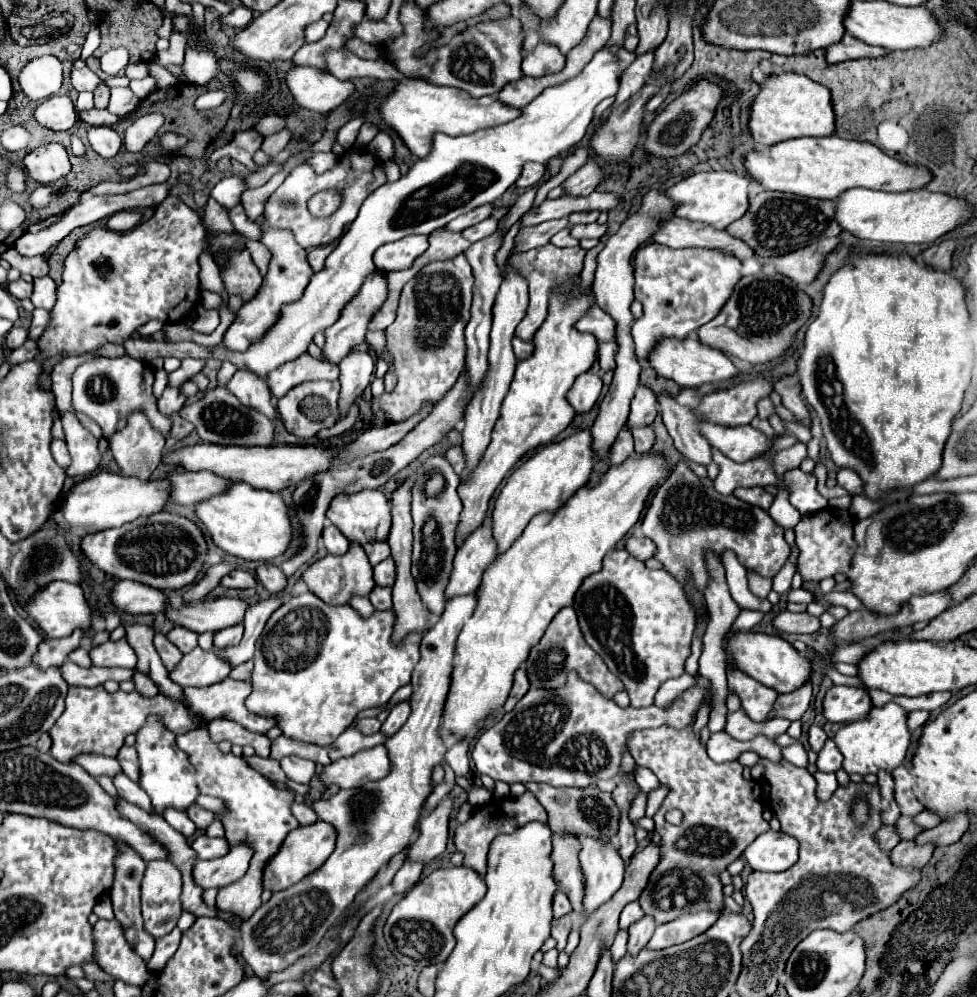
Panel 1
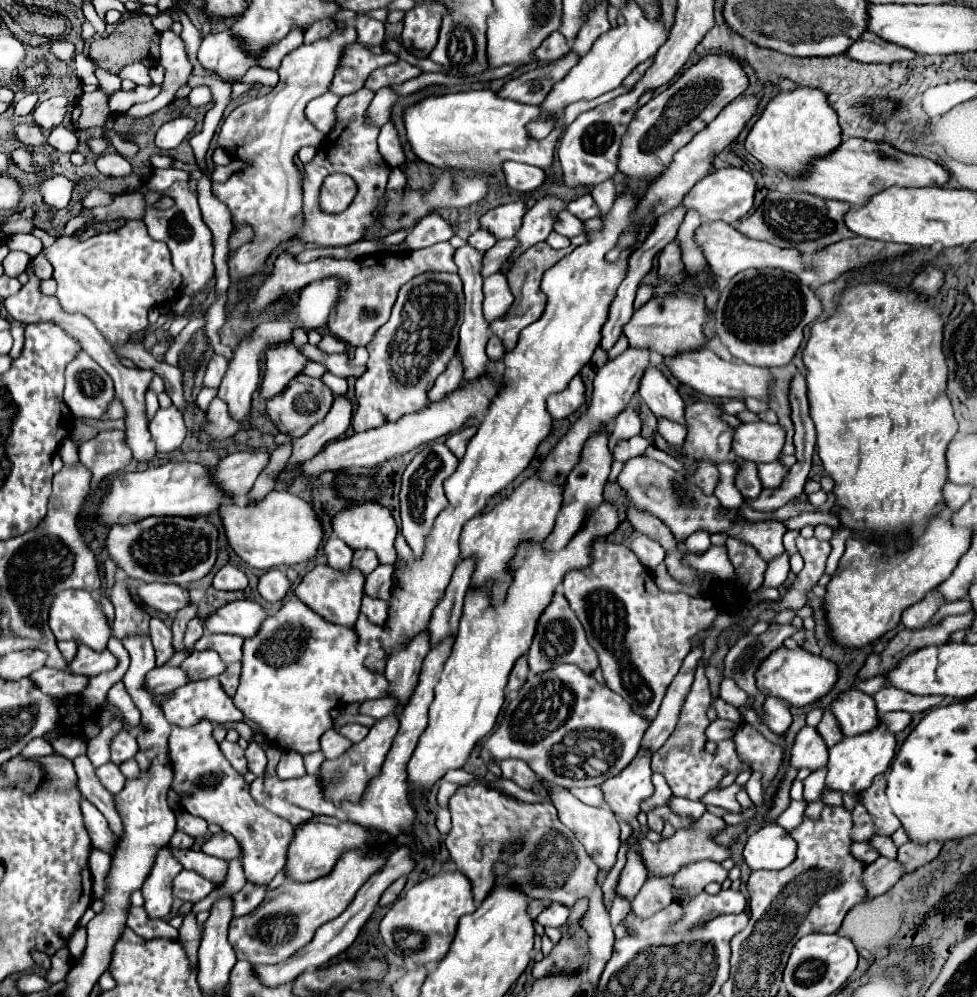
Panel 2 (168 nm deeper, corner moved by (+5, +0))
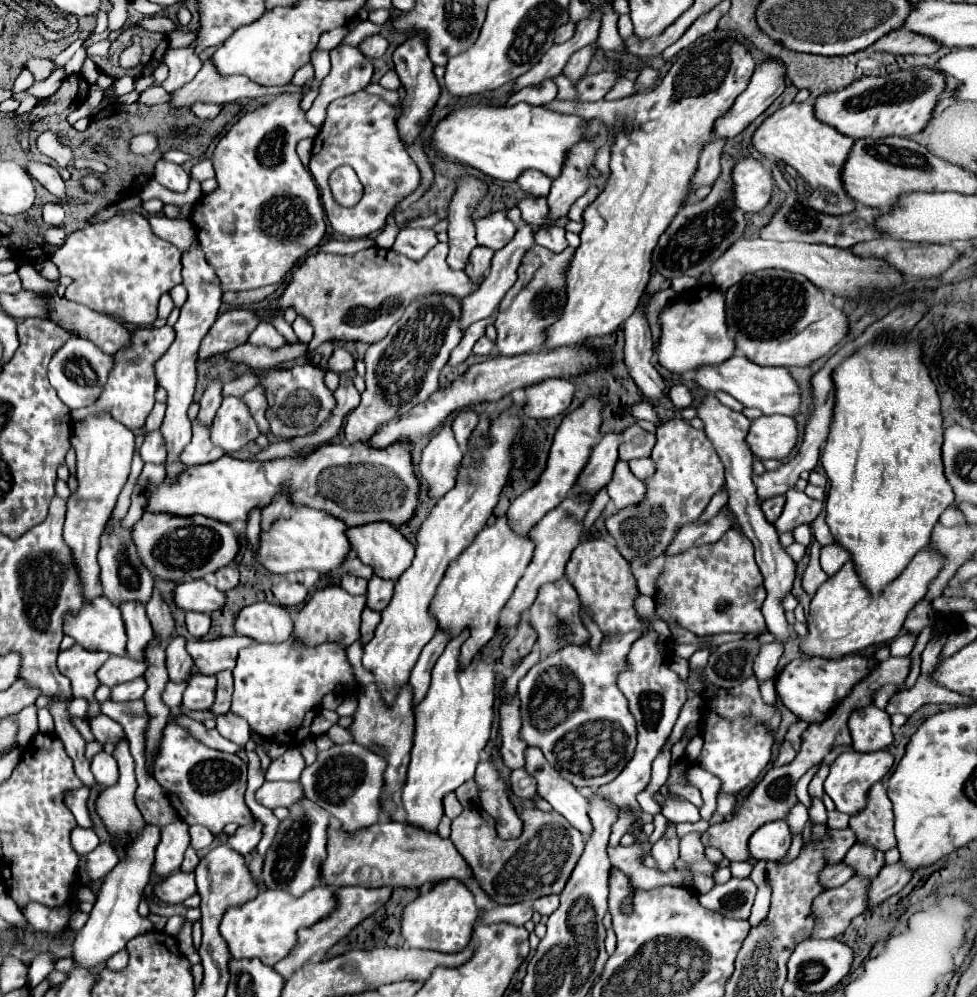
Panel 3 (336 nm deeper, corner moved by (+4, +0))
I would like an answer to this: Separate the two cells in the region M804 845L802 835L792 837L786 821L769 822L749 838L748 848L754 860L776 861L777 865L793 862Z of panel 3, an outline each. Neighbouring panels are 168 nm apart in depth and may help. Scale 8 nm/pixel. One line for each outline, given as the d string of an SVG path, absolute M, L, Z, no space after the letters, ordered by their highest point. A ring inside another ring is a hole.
M786 821L769 822L749 838L748 848L754 860L776 861L787 855L792 841Z
M796 834L795 837L792 837L792 841L787 851L787 855L780 860L776 860L777 865L787 864L788 862L793 862L797 856L801 853L804 845L802 843L802 835Z

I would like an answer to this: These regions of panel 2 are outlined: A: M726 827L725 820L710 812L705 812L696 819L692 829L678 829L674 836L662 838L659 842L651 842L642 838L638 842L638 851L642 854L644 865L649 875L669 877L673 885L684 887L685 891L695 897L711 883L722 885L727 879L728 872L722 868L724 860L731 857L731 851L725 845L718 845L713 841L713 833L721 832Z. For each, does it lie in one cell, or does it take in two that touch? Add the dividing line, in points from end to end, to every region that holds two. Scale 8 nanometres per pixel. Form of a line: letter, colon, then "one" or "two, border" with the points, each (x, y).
A: two, border (719, 863), (712, 859), (699, 859), (685, 864), (672, 878)

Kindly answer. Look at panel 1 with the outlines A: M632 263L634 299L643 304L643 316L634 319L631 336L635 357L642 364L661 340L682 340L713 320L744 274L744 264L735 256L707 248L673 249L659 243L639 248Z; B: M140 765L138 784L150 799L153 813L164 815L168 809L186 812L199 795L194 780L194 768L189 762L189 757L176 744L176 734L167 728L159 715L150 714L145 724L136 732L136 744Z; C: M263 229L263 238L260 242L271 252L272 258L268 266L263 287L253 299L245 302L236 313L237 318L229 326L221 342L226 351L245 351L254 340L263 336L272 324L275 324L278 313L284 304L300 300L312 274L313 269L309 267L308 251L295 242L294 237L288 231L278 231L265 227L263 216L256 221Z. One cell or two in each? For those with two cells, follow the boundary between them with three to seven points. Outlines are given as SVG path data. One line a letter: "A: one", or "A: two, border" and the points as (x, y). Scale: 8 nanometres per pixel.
A: one
B: one
C: one

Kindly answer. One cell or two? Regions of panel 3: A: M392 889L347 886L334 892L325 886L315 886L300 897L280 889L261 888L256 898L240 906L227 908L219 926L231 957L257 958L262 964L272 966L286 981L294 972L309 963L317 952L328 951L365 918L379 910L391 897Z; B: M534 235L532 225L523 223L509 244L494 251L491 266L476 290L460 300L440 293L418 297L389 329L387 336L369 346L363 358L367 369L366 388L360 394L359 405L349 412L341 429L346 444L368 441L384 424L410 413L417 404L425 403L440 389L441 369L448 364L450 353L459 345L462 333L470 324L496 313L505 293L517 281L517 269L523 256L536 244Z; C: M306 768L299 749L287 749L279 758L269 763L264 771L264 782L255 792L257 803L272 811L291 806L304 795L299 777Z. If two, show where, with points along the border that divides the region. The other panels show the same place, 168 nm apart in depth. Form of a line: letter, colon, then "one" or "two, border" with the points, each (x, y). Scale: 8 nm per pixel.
A: two, border (334, 892), (335, 907), (314, 923), (301, 927), (296, 932), (294, 946), (272, 966)
B: two, border (460, 300), (459, 329), (462, 332)
C: two, border (266, 781), (282, 780), (298, 781)

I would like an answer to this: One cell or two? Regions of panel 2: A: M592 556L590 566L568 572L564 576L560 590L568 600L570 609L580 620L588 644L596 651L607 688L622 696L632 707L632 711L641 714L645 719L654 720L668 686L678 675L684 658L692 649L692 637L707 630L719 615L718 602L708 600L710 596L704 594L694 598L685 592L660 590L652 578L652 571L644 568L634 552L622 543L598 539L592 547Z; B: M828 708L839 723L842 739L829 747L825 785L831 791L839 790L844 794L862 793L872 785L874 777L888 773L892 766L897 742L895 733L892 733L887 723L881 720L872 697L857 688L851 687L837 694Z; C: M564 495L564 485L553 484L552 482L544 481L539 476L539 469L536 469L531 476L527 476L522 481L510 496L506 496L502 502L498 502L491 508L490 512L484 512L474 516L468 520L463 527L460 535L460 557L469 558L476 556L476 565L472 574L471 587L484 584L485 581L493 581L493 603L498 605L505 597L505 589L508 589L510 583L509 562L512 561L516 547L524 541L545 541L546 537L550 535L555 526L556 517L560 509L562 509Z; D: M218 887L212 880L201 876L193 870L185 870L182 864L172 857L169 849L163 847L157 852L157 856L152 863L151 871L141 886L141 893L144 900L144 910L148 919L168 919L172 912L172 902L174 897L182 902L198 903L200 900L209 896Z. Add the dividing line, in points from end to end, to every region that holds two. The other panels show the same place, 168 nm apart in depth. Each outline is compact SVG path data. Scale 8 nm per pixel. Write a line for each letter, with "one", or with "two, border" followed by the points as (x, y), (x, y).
A: one
B: two, border (880, 718), (879, 722), (867, 731), (855, 735), (842, 735)
C: one
D: two, border (183, 869), (172, 881), (172, 894), (174, 896)

